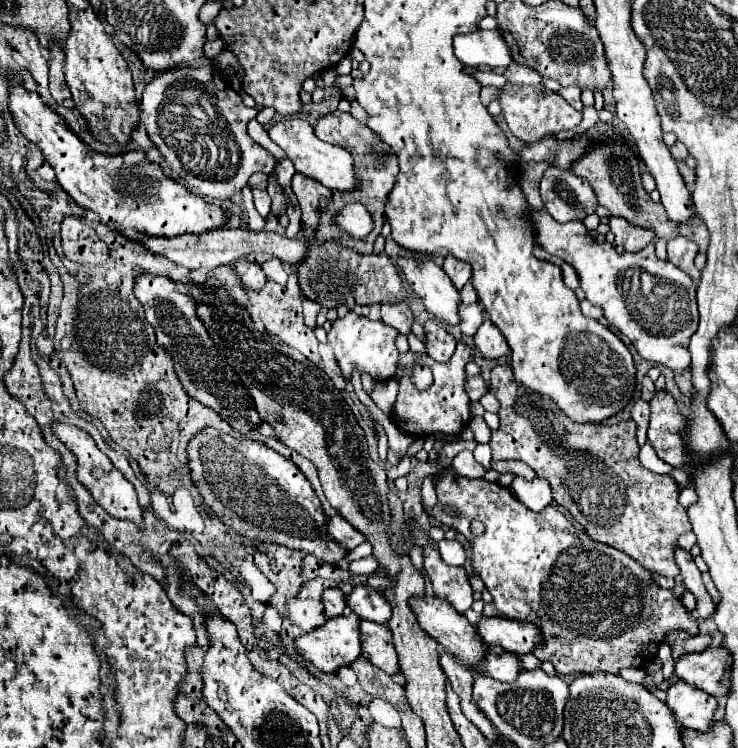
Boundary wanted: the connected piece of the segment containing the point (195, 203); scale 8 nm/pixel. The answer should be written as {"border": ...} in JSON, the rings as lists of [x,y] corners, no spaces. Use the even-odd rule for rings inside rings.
{"border":[[[10,72],[6,78],[12,84],[8,90],[10,92],[10,104],[8,106],[10,106],[12,118],[16,122],[16,128],[22,132],[24,138],[34,142],[42,150],[46,162],[56,172],[58,184],[78,202],[78,206],[82,206],[86,210],[94,210],[102,224],[106,224],[112,230],[140,230],[140,232],[146,232],[150,236],[178,236],[184,232],[200,234],[206,230],[216,230],[224,224],[226,214],[222,208],[204,202],[202,198],[188,192],[182,184],[166,178],[158,164],[150,164],[146,160],[142,150],[130,150],[130,152],[116,154],[116,156],[106,156],[106,154],[94,152],[88,144],[84,144],[80,138],[76,138],[76,134],[66,126],[64,118],[58,116],[52,108],[48,108],[36,92],[28,92],[24,88],[24,82],[20,76],[16,78],[16,74]]]}

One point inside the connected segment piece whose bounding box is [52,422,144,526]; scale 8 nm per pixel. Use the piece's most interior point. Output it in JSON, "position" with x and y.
{"position":[109,488]}

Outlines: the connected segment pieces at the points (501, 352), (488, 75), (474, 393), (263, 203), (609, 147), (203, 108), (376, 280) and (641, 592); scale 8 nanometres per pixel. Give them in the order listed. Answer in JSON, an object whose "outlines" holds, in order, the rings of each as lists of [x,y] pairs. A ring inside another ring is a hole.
{"outlines":[[[[486,318],[482,322],[482,326],[478,328],[478,332],[472,336],[474,338],[474,346],[476,350],[486,358],[500,358],[500,356],[510,356],[508,344],[504,342],[500,330],[496,330],[496,326],[492,326],[492,322]]],[[[476,72],[476,78],[482,86],[498,86],[502,88],[506,84],[506,78],[502,74],[496,74],[496,72]]],[[[468,376],[468,378],[466,378],[466,392],[468,392],[468,396],[470,396],[472,402],[480,400],[486,390],[488,390],[488,388],[486,388],[482,376]]],[[[255,188],[252,189],[252,193],[255,208],[263,218],[266,218],[271,210],[272,201],[270,196],[266,191]]],[[[596,122],[594,128],[578,134],[574,138],[582,138],[582,136],[596,138],[596,144],[590,150],[586,150],[578,160],[572,162],[572,172],[590,182],[590,186],[594,188],[594,192],[598,196],[598,204],[608,208],[612,216],[620,216],[620,218],[632,222],[634,226],[656,232],[656,236],[662,240],[676,238],[678,224],[668,220],[668,216],[664,214],[664,208],[660,204],[654,204],[642,186],[644,162],[628,146],[628,138],[624,134],[620,134],[620,130],[614,124],[608,124],[608,122]]],[[[212,64],[172,68],[154,76],[144,88],[140,106],[142,124],[168,168],[202,196],[230,200],[252,174],[270,174],[276,164],[274,156],[246,132],[246,124],[258,110],[246,106],[220,68]]],[[[314,242],[308,262],[298,266],[298,284],[304,296],[320,302],[324,308],[336,308],[338,304],[346,304],[348,308],[374,304],[374,302],[394,302],[408,298],[406,290],[402,288],[400,276],[394,270],[392,260],[386,254],[376,256],[362,256],[354,250],[340,248],[336,242]]],[[[452,470],[440,472],[436,492],[438,504],[430,514],[438,522],[454,526],[472,542],[472,570],[484,580],[496,608],[506,618],[532,622],[542,630],[544,648],[538,648],[534,654],[540,660],[550,660],[558,674],[616,674],[620,668],[642,668],[656,658],[658,646],[670,630],[686,630],[690,636],[698,632],[696,620],[684,610],[680,600],[670,590],[660,588],[648,570],[628,554],[590,540],[588,534],[578,530],[560,510],[546,506],[540,512],[532,512],[510,492],[510,488],[482,478],[462,478]],[[446,506],[454,506],[458,514],[448,514]],[[472,520],[480,520],[486,526],[484,536],[472,536]]]]}

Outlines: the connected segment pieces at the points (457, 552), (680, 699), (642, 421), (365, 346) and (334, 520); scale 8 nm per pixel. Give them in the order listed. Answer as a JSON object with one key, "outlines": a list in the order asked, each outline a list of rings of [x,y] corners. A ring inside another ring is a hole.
{"outlines":[[[[442,539],[437,543],[443,561],[450,566],[462,566],[466,560],[463,546],[456,540]]],[[[680,680],[670,684],[666,704],[672,708],[676,720],[684,728],[700,732],[708,730],[714,724],[714,712],[718,708],[718,700],[714,696],[708,696],[702,690],[696,690],[694,686],[688,686]]],[[[638,398],[638,400],[634,402],[634,406],[632,406],[632,420],[634,420],[636,426],[638,426],[638,444],[640,444],[640,446],[646,442],[648,414],[650,414],[650,410],[648,410],[648,402],[642,400],[642,398]]],[[[348,312],[344,318],[336,318],[330,332],[328,332],[328,344],[334,350],[334,356],[342,368],[342,376],[346,382],[352,380],[354,368],[360,374],[372,376],[376,382],[386,382],[394,376],[396,372],[396,362],[398,362],[398,348],[396,348],[396,338],[398,330],[388,326],[382,320],[374,321],[366,316],[358,316],[356,312]]],[[[338,514],[328,520],[328,536],[346,550],[354,550],[358,544],[364,542],[364,536],[356,528],[352,528],[346,520],[342,520]]]]}

